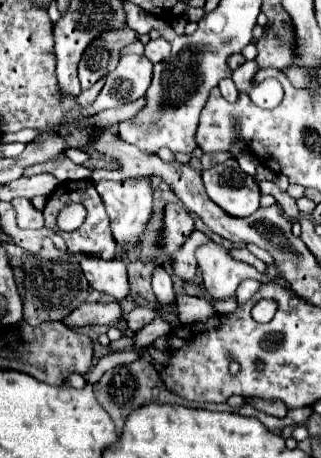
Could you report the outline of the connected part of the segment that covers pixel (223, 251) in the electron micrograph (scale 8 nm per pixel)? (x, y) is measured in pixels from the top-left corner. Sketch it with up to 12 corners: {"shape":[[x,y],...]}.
{"shape":[[207,242],[195,250],[211,298],[227,300],[239,282],[272,278]]}

